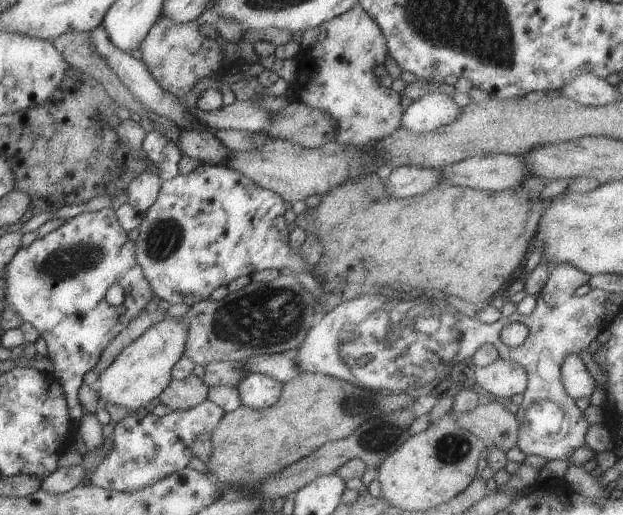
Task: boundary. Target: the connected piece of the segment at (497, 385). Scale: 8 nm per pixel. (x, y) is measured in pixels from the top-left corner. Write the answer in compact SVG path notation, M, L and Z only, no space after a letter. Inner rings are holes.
M498 358L473 370L477 389L493 398L510 398L524 393L527 384L525 369L515 361Z

